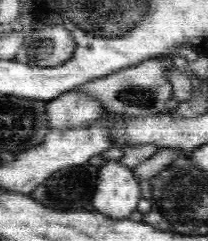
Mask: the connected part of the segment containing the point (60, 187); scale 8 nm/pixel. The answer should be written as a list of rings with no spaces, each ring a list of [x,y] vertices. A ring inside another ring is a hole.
[[[85,163],[58,170],[58,180],[49,177],[30,195],[42,198],[52,210],[84,210],[94,196],[98,169]]]

